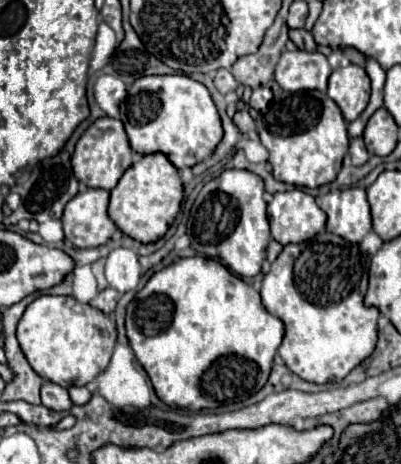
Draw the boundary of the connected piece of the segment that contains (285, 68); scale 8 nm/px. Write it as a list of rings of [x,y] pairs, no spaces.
[[[283,52],[275,68],[275,80],[283,90],[319,90],[327,92],[327,80],[331,76],[331,66],[327,58],[319,52]]]

